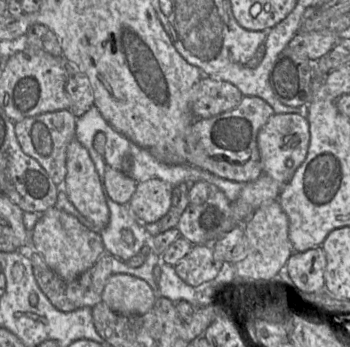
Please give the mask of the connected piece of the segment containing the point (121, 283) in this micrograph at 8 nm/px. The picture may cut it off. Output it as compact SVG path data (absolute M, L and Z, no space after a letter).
M123 273L111 274L101 297L111 310L125 315L145 314L156 300L145 280Z

